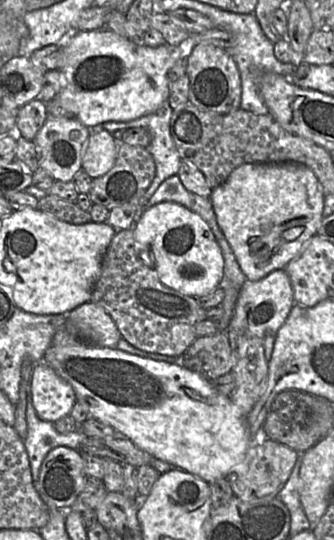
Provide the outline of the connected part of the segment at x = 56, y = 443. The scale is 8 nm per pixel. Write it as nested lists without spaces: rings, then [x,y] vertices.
[[[31,391],[27,396],[26,422],[27,436],[24,445],[36,488],[41,464],[48,452],[60,446],[79,450],[87,435],[81,429],[74,433],[61,434],[55,429],[53,422],[40,419],[32,403]]]

